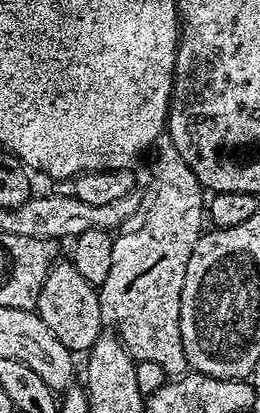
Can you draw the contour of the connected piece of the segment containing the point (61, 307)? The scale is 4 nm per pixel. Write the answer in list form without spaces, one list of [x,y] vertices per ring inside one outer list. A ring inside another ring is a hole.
[[[56,262],[50,268],[48,278],[44,278],[44,286],[38,295],[38,307],[36,309],[39,318],[64,342],[66,349],[71,354],[89,353],[99,336],[104,332],[104,321],[100,302],[98,301],[98,288],[89,284],[85,278],[80,275],[80,270],[76,270],[73,262]]]

